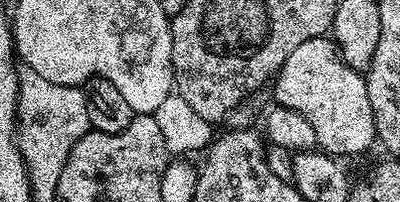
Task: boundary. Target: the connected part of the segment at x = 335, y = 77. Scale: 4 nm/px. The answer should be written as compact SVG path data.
M329 36L308 39L308 43L300 43L296 51L284 59L276 76L273 78L274 101L277 104L288 107L288 111L296 111L304 115L316 131L318 149L321 152L329 153L339 159L354 157L362 153L370 144L375 144L376 134L374 131L374 116L372 115L372 103L368 103L368 87L365 76L359 70L348 67L340 55L337 45Z

